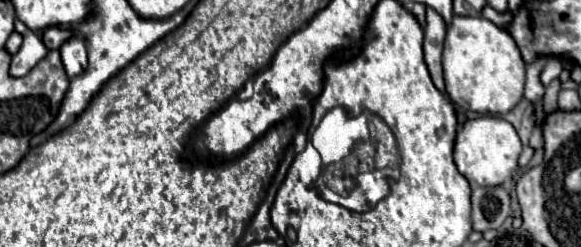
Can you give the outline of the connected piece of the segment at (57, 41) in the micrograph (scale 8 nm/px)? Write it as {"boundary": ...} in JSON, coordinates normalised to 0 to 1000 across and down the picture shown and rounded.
{"boundary":[[[84,113],[74,146],[74,178],[84,194],[84,202],[95,202],[105,186],[105,162],[112,162],[112,146],[126,146],[129,121],[98,121],[98,113]]]}

